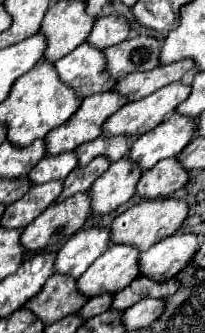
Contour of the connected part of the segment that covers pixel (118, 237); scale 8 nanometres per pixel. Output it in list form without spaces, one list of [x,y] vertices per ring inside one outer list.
[[[141,200],[139,204],[131,206],[123,214],[119,214],[109,226],[109,240],[111,244],[125,244],[137,248],[139,252],[149,250],[153,244],[163,240],[165,236],[179,230],[183,220],[187,218],[187,204],[183,200]]]

